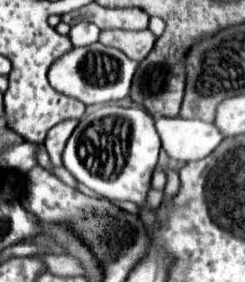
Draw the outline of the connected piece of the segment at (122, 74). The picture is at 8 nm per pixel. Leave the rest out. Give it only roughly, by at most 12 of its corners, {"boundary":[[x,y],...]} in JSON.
{"boundary":[[94,42],[48,72],[86,106],[130,96],[138,62]]}

